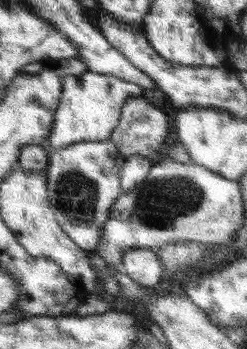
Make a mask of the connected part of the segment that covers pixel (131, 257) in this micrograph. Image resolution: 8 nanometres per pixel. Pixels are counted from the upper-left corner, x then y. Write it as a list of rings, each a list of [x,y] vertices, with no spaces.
[[[132,248],[122,256],[122,270],[126,276],[144,288],[161,284],[162,263],[157,251],[148,248]]]

